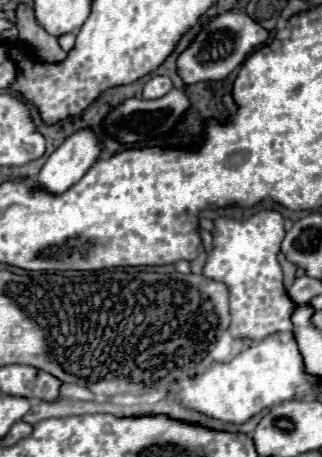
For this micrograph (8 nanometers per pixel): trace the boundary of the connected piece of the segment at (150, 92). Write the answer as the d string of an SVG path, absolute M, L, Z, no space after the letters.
M155 76L155 78L151 78L145 86L143 86L143 98L161 98L161 96L165 96L169 90L173 88L173 84L171 84L171 80L167 78L167 76Z

